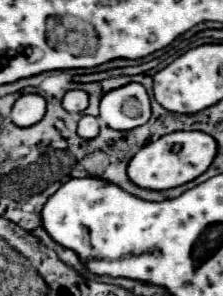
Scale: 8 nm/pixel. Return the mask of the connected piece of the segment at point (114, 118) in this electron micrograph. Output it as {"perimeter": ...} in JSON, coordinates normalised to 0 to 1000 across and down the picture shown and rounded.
{"perimeter":[[[628,280],[484,307],[448,341],[448,402],[529,443],[646,422],[673,402],[673,328]]]}

